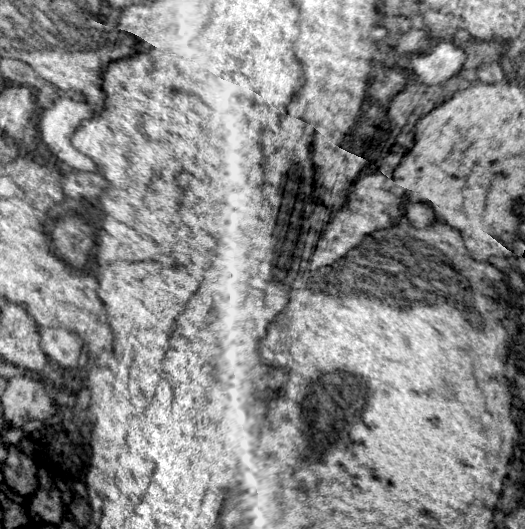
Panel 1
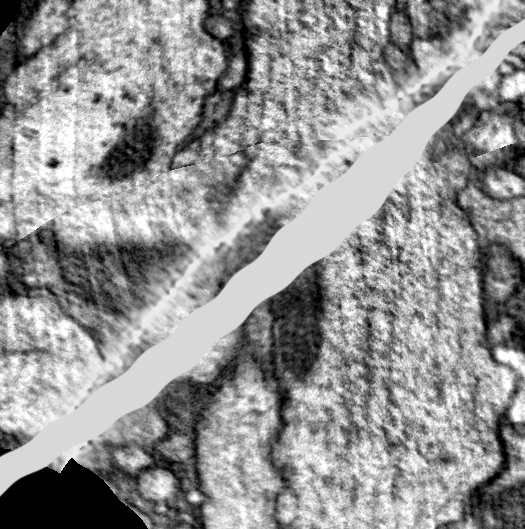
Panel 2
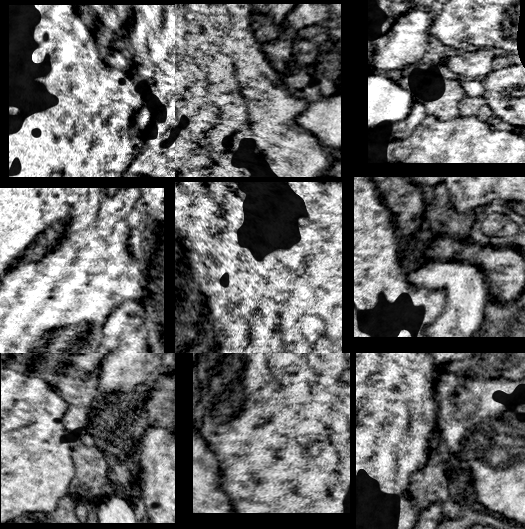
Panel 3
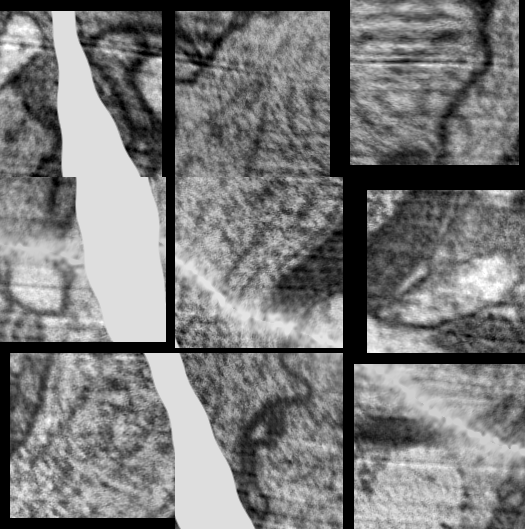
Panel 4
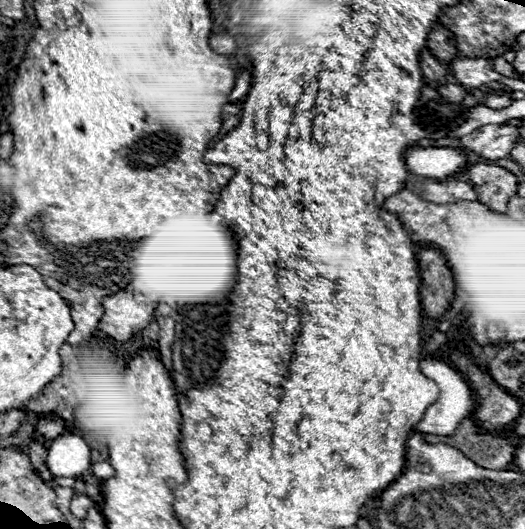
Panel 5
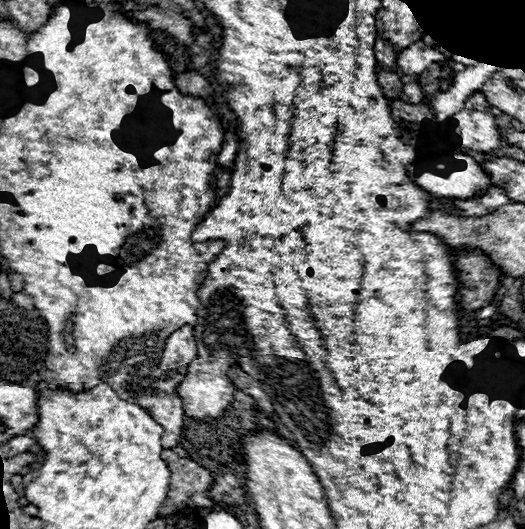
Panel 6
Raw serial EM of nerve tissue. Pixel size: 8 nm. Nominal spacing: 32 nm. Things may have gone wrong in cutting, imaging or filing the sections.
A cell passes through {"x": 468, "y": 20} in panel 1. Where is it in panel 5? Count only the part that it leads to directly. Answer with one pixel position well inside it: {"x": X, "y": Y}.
{"x": 1, "y": 484}

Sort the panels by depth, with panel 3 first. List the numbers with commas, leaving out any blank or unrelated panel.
3, 4, 6, 5, 2, 1

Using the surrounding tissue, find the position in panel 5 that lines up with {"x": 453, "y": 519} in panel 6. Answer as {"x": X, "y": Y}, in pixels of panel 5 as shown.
{"x": 314, "y": 513}

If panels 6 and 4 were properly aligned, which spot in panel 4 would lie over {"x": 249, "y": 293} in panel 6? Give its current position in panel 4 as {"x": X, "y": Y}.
{"x": 272, "y": 286}

